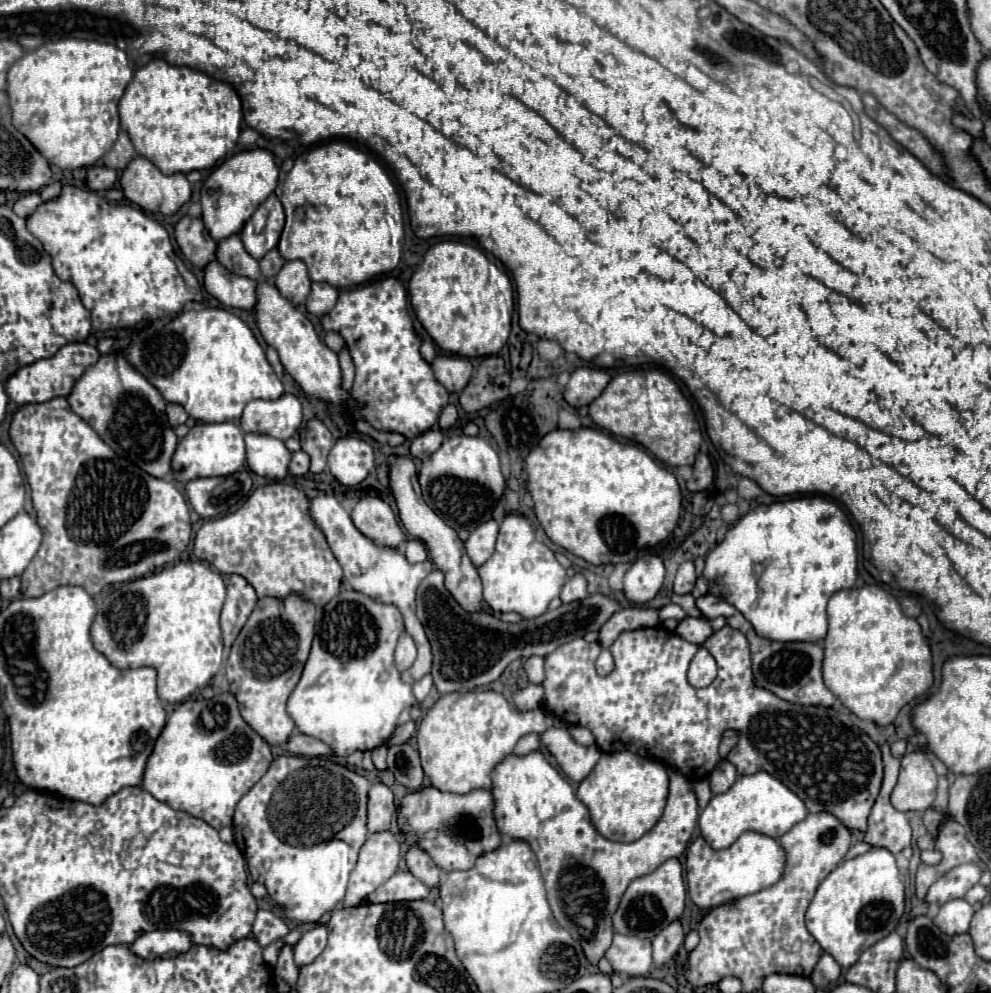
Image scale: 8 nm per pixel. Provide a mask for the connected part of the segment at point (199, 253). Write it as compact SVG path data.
M185 216L175 226L175 238L183 256L199 270L205 270L209 262L215 260L217 242L209 236L201 218Z

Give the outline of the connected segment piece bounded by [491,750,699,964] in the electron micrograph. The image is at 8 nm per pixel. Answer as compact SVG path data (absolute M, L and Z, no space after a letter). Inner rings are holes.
M533 750L527 756L517 756L511 752L491 772L491 780L493 780L491 794L495 800L493 816L495 816L499 832L507 838L519 838L519 840L529 842L535 856L539 854L539 870L547 888L547 900L553 910L553 916L581 944L591 964L597 964L611 944L611 938L613 938L611 914L617 910L619 900L625 888L629 886L629 882L643 874L653 872L659 864L663 864L669 858L679 858L689 846L691 834L697 826L699 806L697 806L697 796L693 792L693 784L675 770L667 770L667 772L669 772L671 784L669 784L667 806L661 820L643 838L629 844L607 840L595 830L595 826L589 820L589 810L585 808L583 802L575 798L567 780L547 762L543 752Z

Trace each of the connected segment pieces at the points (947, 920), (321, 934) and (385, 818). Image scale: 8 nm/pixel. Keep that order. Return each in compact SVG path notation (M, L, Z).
M957 898L957 900L945 902L939 908L933 922L941 928L941 932L945 932L949 936L955 936L955 934L967 932L971 918L973 918L973 906L967 900Z
M315 926L309 932L303 934L303 938L295 946L295 964L297 968L303 968L305 964L311 964L325 948L327 944L327 928Z
M381 782L373 784L369 790L369 818L367 818L369 832L389 830L395 810L397 808L393 802L393 792Z

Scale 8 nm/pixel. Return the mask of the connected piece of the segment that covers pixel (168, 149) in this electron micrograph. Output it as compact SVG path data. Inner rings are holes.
M161 58L151 60L143 68L139 68L125 88L123 98L119 100L119 118L121 130L125 130L137 150L137 154L145 156L163 174L175 172L191 172L191 170L205 170L213 168L217 160L225 158L229 150L237 144L243 111L241 100L231 86L209 78L207 74L187 68L187 66L171 66ZM159 88L163 92L167 88L183 88L187 92L187 100L191 102L191 114L187 114L187 124L173 124L169 118L171 102L161 104L159 112Z

